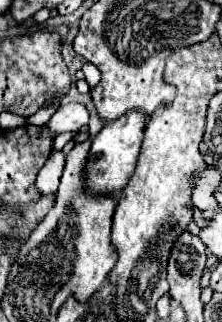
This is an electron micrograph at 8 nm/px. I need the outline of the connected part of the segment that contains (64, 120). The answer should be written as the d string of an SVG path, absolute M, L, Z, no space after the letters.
M68 103L68 105L60 105L56 109L56 113L48 121L48 129L56 137L56 135L62 135L62 133L78 131L86 123L88 123L86 107L82 103Z

